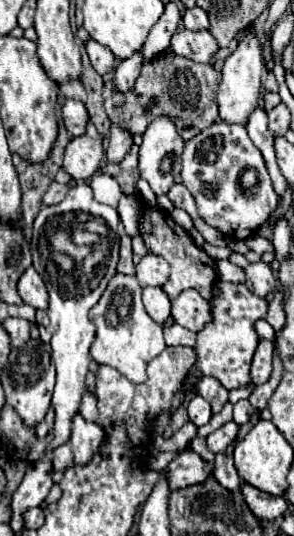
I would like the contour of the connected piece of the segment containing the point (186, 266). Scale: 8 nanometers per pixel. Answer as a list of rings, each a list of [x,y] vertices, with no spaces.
[[[145,206],[143,208],[143,216],[139,220],[139,234],[145,240],[145,244],[149,242],[149,250],[157,252],[159,256],[163,256],[169,262],[169,266],[171,266],[171,276],[165,282],[163,292],[167,292],[167,294],[181,294],[181,290],[193,288],[205,300],[211,300],[211,296],[213,296],[211,294],[213,292],[213,284],[217,282],[215,260],[203,248],[199,248],[193,242],[193,238],[189,236],[187,230],[183,230],[177,222],[173,222],[173,218],[169,216],[167,210]]]

